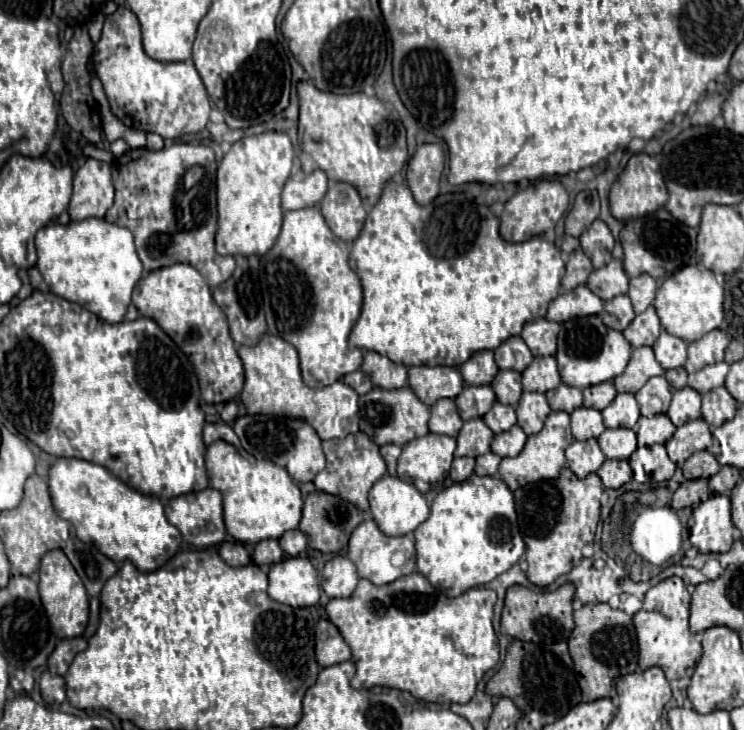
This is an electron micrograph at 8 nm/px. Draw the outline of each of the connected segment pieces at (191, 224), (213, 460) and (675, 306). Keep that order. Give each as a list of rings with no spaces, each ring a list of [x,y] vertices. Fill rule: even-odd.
[[[172,144],[158,152],[136,150],[112,162],[112,182],[116,188],[112,208],[116,212],[126,210],[126,228],[134,234],[136,250],[146,272],[186,262],[192,264],[212,288],[232,276],[234,258],[220,256],[214,250],[216,168],[212,148],[200,144]]]
[[[216,440],[206,450],[206,470],[210,486],[224,498],[226,532],[244,544],[258,544],[266,538],[280,538],[284,532],[298,528],[304,506],[302,492],[290,478],[286,468],[270,460],[258,460],[244,448],[236,448],[224,440]]]
[[[686,266],[664,280],[664,284],[658,288],[654,308],[666,332],[682,338],[684,342],[694,342],[712,330],[727,329],[728,323],[722,302],[724,302],[724,288],[716,280],[716,276],[706,268]]]

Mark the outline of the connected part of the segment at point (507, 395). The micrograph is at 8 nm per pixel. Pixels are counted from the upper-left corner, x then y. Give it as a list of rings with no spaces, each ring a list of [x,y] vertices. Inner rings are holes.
[[[500,370],[492,382],[498,402],[516,406],[522,396],[522,374],[516,370]]]

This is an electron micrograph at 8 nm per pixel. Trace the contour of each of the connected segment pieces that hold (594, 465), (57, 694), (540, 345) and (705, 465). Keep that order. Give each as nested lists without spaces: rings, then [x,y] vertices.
[[[590,438],[590,440],[584,440],[584,442],[578,442],[574,440],[568,448],[566,448],[566,460],[568,460],[568,466],[570,470],[578,476],[578,478],[584,478],[586,474],[592,474],[600,468],[600,464],[606,460],[604,452],[600,450],[596,438]]]
[[[44,672],[40,678],[40,690],[44,702],[52,710],[58,710],[60,704],[66,700],[66,682],[62,676],[52,676],[50,672]]]
[[[538,318],[528,322],[522,330],[522,338],[532,350],[534,356],[554,356],[556,354],[556,338],[558,338],[558,322],[550,322],[546,318]]]
[[[706,450],[694,452],[694,454],[682,464],[684,478],[688,478],[688,480],[694,480],[694,478],[710,478],[710,476],[714,476],[718,470],[720,470],[718,460],[716,460],[710,452],[706,452]]]

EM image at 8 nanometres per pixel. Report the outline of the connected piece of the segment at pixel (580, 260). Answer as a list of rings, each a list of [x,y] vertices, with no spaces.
[[[576,250],[570,254],[570,260],[566,264],[566,274],[562,278],[562,290],[564,292],[572,292],[572,288],[586,284],[588,276],[594,272],[594,266],[590,262],[590,258],[582,252]]]

